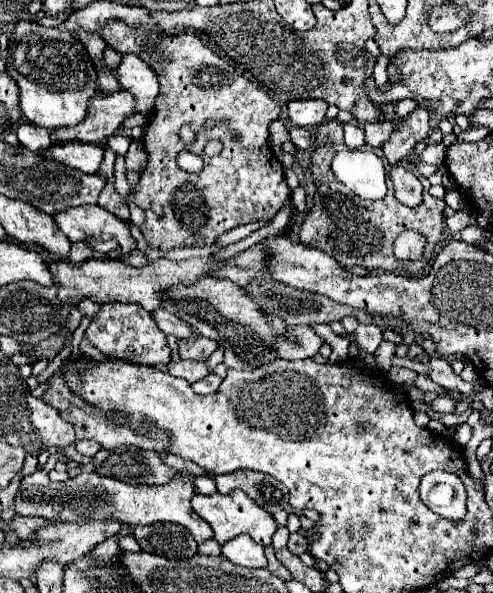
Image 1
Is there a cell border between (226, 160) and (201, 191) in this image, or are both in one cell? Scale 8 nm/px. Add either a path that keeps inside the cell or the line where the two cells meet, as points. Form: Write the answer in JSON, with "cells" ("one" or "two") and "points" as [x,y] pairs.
{"cells":"one","points":[[205,191]]}

